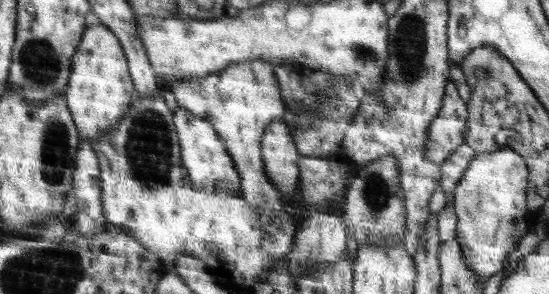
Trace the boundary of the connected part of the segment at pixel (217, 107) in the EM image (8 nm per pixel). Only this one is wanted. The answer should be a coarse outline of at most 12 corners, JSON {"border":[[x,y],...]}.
{"border":[[264,60],[168,86],[227,144],[241,198],[283,210],[263,131],[283,116]]}

